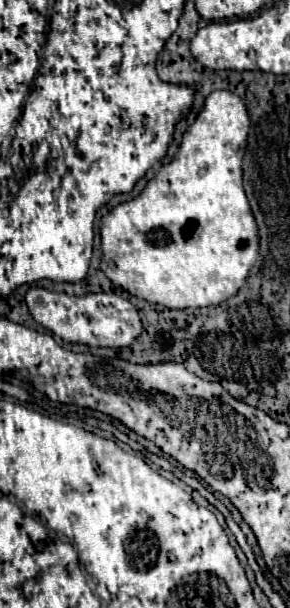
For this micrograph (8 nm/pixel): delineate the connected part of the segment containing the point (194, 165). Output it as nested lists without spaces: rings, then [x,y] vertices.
[[[213,91],[207,99],[203,109],[199,111],[197,119],[187,127],[187,131],[183,133],[183,141],[179,151],[175,153],[175,157],[161,165],[161,169],[155,173],[155,177],[143,187],[143,191],[131,199],[131,201],[123,201],[117,207],[113,207],[105,217],[101,217],[99,221],[99,231],[101,231],[101,271],[113,281],[115,287],[125,289],[127,293],[145,299],[149,303],[159,303],[163,307],[169,309],[187,309],[187,307],[209,307],[209,305],[219,305],[219,301],[225,301],[227,297],[235,295],[239,291],[239,287],[243,285],[243,281],[247,279],[255,257],[259,253],[259,237],[257,237],[257,225],[255,225],[255,217],[251,213],[251,207],[247,203],[247,197],[243,193],[243,175],[241,175],[241,161],[243,161],[243,145],[247,145],[247,129],[249,129],[249,117],[247,117],[247,109],[243,105],[243,101],[233,95],[231,91]]]

